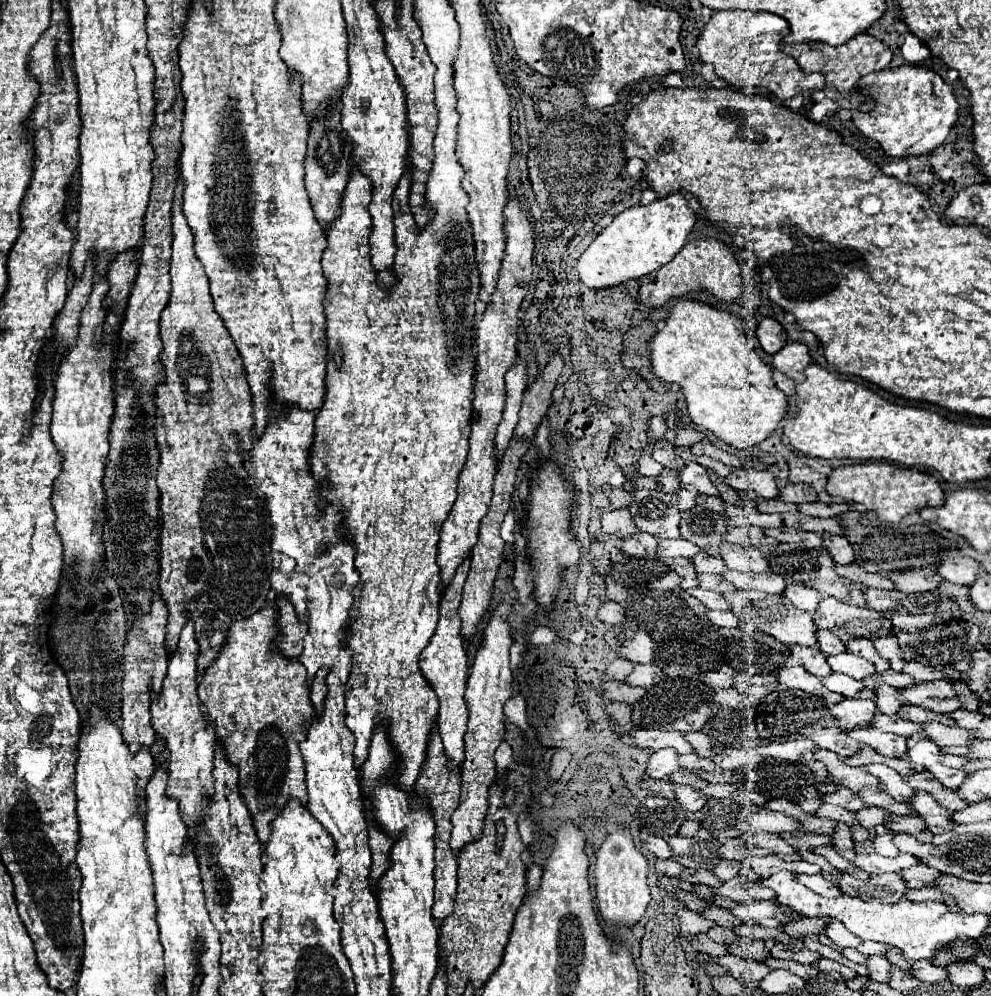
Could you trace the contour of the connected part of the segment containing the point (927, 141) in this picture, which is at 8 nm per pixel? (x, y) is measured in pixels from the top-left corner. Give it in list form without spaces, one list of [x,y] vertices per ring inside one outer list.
[[[902,65],[898,69],[882,69],[874,75],[866,75],[858,85],[874,101],[874,109],[868,113],[852,111],[852,123],[866,137],[880,143],[888,157],[926,155],[942,145],[956,125],[958,101],[952,85],[944,83],[938,73],[926,67]]]

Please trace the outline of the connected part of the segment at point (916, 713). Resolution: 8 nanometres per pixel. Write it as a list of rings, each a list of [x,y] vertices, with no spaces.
[[[900,707],[898,715],[904,721],[912,721],[912,723],[928,723],[928,721],[938,721],[942,725],[950,725],[950,717],[948,715],[934,715],[934,711],[926,711],[920,707]]]

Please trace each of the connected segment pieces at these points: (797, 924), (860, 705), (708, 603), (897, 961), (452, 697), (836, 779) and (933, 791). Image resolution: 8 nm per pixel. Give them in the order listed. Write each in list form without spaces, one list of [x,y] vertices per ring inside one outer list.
[[[818,917],[818,919],[798,919],[798,921],[792,921],[792,923],[786,923],[782,929],[790,937],[802,939],[806,935],[818,935],[818,933],[822,933],[826,929],[826,923],[828,921],[824,917]]]
[[[844,699],[830,707],[832,719],[836,719],[836,725],[844,731],[868,727],[874,717],[874,711],[876,703],[866,699]]]
[[[688,589],[686,593],[690,593],[692,597],[696,597],[704,607],[708,609],[730,609],[730,605],[724,601],[724,597],[720,593],[714,591],[704,591],[704,589]]]
[[[890,947],[888,951],[886,951],[886,955],[884,955],[894,967],[898,967],[898,969],[902,969],[902,971],[910,971],[910,961],[906,961],[904,957],[902,957],[902,953],[900,953],[900,949],[896,949],[896,947]]]
[[[466,559],[458,567],[454,579],[450,581],[440,601],[440,619],[438,619],[436,633],[430,645],[420,655],[420,671],[440,701],[438,733],[444,743],[444,755],[448,757],[450,771],[458,771],[464,761],[464,733],[466,733],[466,721],[468,721],[468,711],[464,705],[464,691],[466,691],[466,679],[468,679],[468,655],[464,649],[464,641],[460,637],[460,617],[458,617],[460,595],[462,595],[462,587],[464,587],[468,571],[470,571],[470,561]]]
[[[814,749],[814,759],[822,761],[826,765],[828,771],[828,779],[840,787],[858,791],[866,785],[878,785],[876,779],[872,779],[872,775],[866,775],[866,771],[858,769],[858,767],[850,767],[846,765],[836,753],[826,751],[826,749]]]
[[[922,771],[922,773],[916,773],[916,775],[910,775],[910,777],[906,777],[906,783],[910,783],[916,791],[926,791],[926,793],[930,793],[930,795],[934,795],[934,797],[942,797],[942,793],[944,793],[944,785],[940,785],[934,777],[932,777],[932,773],[928,773],[928,771]]]

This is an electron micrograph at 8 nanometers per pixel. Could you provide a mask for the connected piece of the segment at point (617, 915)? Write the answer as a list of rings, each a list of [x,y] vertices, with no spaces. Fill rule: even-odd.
[[[620,825],[620,829],[610,833],[604,845],[596,851],[596,865],[594,865],[596,899],[598,899],[598,911],[606,923],[634,927],[642,919],[650,903],[646,871],[648,871],[648,863],[644,855],[634,847],[630,831]]]

